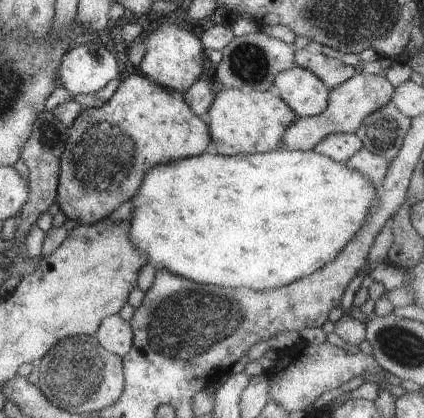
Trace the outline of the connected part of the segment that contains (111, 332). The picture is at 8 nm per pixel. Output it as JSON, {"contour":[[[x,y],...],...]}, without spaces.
{"contour":[[[119,315],[104,318],[94,336],[98,339],[100,346],[121,357],[128,354],[133,345],[131,324]]]}

